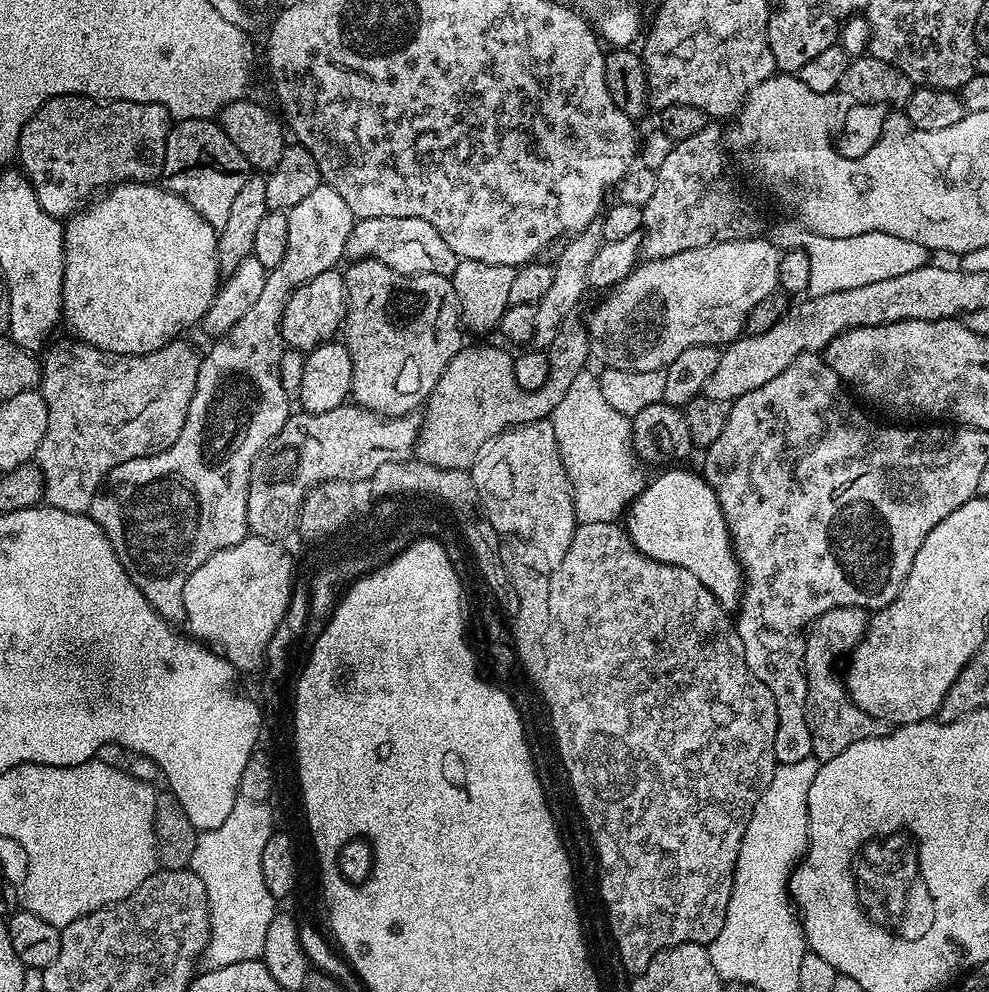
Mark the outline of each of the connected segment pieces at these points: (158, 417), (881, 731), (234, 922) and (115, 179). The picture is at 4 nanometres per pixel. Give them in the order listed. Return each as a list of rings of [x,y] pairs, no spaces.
[[[184,338],[172,340],[166,346],[162,346],[145,356],[119,356],[118,354],[110,354],[106,350],[98,350],[94,346],[84,343],[83,340],[67,339],[58,341],[56,345],[53,343],[47,349],[47,352],[49,351],[48,357],[43,357],[42,360],[38,391],[44,396],[48,417],[46,418],[46,434],[42,434],[42,446],[38,446],[34,460],[35,463],[39,464],[44,475],[44,500],[58,510],[87,513],[89,506],[92,505],[93,498],[100,491],[104,479],[115,468],[122,466],[122,462],[153,456],[170,446],[174,446],[174,442],[178,442],[178,434],[182,434],[182,426],[186,422],[186,410],[190,410],[190,398],[194,398],[202,352],[201,349],[196,349],[194,345],[187,344],[187,339]]]
[[[842,606],[826,610],[826,614],[813,620],[807,629],[804,642],[806,726],[810,726],[812,755],[821,762],[842,754],[842,750],[846,750],[846,746],[854,746],[854,742],[884,736],[890,731],[890,726],[886,722],[866,714],[850,698],[841,669],[836,669],[840,655],[842,660],[842,657],[851,653],[854,645],[866,634],[869,619],[870,613],[867,608]]]
[[[237,798],[234,810],[230,810],[222,826],[197,835],[190,870],[198,874],[202,886],[206,886],[212,927],[199,963],[205,972],[263,957],[266,930],[270,930],[270,922],[278,914],[278,901],[266,890],[266,878],[262,878],[262,849],[270,842],[273,831],[273,818],[267,803]]]
[[[56,96],[53,100],[46,101],[34,114],[34,118],[30,118],[30,122],[26,122],[26,126],[20,135],[18,164],[23,171],[25,178],[31,182],[32,189],[38,198],[38,202],[42,206],[42,210],[46,210],[46,214],[50,214],[57,218],[67,218],[71,216],[72,213],[81,211],[81,209],[93,199],[94,191],[92,192],[92,188],[104,190],[113,184],[127,184],[129,182],[142,184],[155,181],[164,171],[166,138],[168,137],[169,127],[170,117],[161,104],[143,104],[142,102],[126,102],[125,100],[101,102],[98,100],[91,100],[89,96]]]

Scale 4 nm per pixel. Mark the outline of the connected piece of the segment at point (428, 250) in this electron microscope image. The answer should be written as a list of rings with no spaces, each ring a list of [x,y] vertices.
[[[383,216],[382,218],[356,220],[350,230],[350,238],[346,238],[344,254],[352,262],[357,260],[377,260],[386,266],[390,266],[390,270],[407,276],[438,274],[439,276],[451,278],[458,261],[454,250],[450,250],[450,245],[442,239],[442,234],[438,234],[438,230],[434,230],[434,226],[430,226],[430,222],[426,222],[422,218],[386,218]]]

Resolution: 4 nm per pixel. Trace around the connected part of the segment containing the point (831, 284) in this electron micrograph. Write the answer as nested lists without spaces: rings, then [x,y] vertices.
[[[784,218],[781,224],[774,225],[766,232],[766,239],[781,250],[800,248],[810,258],[808,296],[834,294],[838,290],[850,290],[854,286],[882,282],[884,278],[898,278],[898,274],[918,270],[930,260],[929,249],[906,238],[894,238],[894,234],[871,232],[858,234],[854,238],[826,238],[826,234],[809,232],[807,228],[788,218]]]

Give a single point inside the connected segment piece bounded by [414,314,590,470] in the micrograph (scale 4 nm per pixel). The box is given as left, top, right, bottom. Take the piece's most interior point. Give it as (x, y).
(476, 398)

